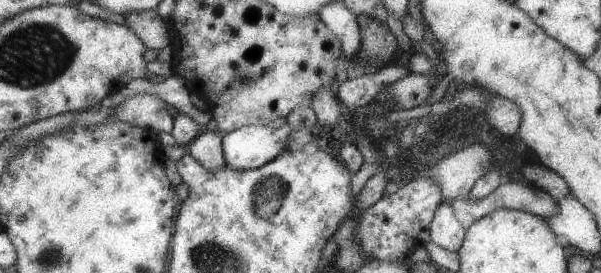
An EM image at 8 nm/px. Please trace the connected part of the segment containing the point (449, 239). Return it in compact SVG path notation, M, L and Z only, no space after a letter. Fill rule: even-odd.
M443 201L436 208L431 226L431 242L442 249L459 251L465 238L466 229L452 209L452 201Z

